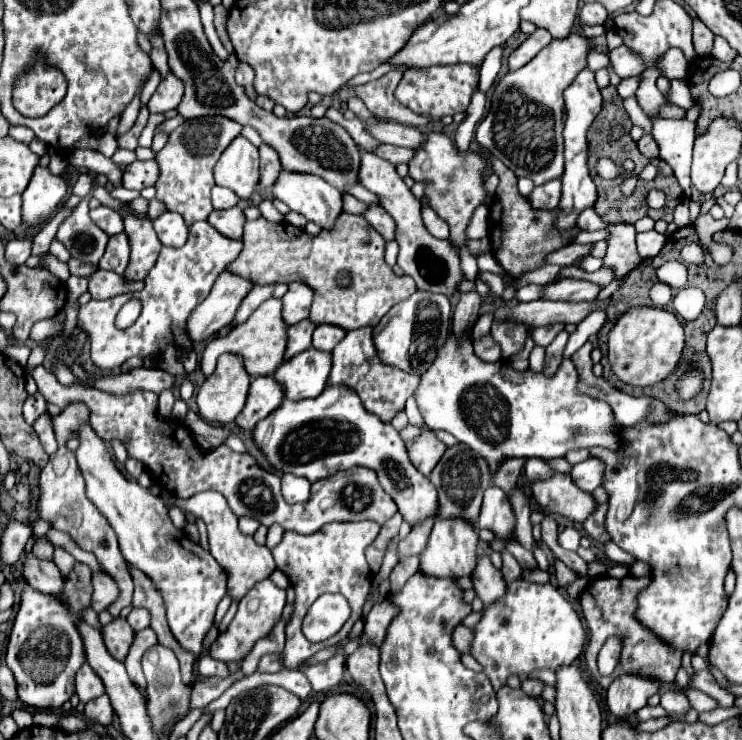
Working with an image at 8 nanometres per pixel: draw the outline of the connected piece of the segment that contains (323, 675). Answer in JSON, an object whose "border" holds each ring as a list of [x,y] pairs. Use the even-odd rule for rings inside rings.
{"border":[[[342,651],[326,663],[312,665],[312,667],[300,665],[300,671],[308,677],[314,691],[330,691],[334,685],[338,685],[338,681],[342,679],[342,673],[344,673]]]}

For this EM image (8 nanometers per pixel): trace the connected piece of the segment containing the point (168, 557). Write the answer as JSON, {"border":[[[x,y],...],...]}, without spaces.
{"border":[[[88,421],[78,429],[76,437],[80,441],[76,461],[86,481],[86,497],[116,531],[124,561],[140,569],[160,591],[170,631],[178,643],[194,655],[200,655],[202,641],[214,625],[216,607],[226,593],[226,573],[208,551],[172,525],[168,509],[164,509],[164,501],[160,501],[158,495],[142,489],[136,481],[128,481],[116,469],[110,451]]]}

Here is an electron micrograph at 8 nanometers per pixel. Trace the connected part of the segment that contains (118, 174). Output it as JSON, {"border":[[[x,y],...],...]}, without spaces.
{"border":[[[78,149],[76,153],[70,155],[70,165],[76,167],[76,169],[78,169],[78,167],[90,167],[92,171],[106,175],[116,187],[120,185],[120,179],[122,179],[122,169],[120,169],[120,165],[116,165],[116,163],[114,163],[112,159],[108,159],[108,157],[102,157],[102,153]]]}

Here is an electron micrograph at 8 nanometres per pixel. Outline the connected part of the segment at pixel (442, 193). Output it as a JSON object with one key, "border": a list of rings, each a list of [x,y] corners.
{"border":[[[426,133],[426,139],[420,143],[420,147],[416,149],[414,157],[408,161],[410,167],[410,177],[414,181],[430,181],[430,187],[426,189],[426,195],[430,199],[430,207],[442,217],[446,219],[446,223],[450,225],[450,239],[454,243],[460,245],[460,267],[462,273],[468,281],[476,279],[478,267],[476,267],[476,259],[474,255],[470,255],[464,247],[466,235],[464,229],[474,213],[474,209],[484,201],[486,193],[484,193],[484,179],[482,179],[482,171],[486,167],[486,159],[480,153],[460,153],[456,149],[456,145],[444,135],[444,133]]]}

